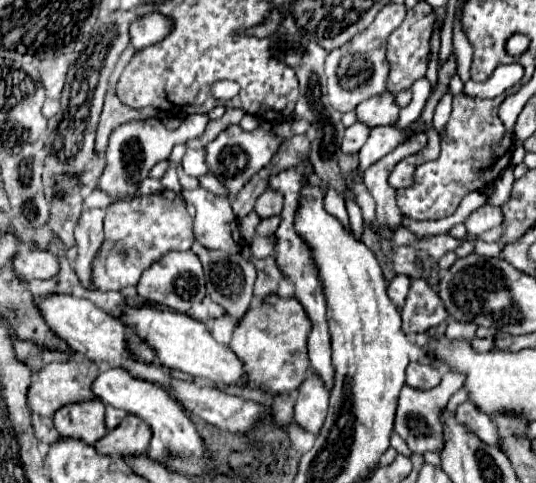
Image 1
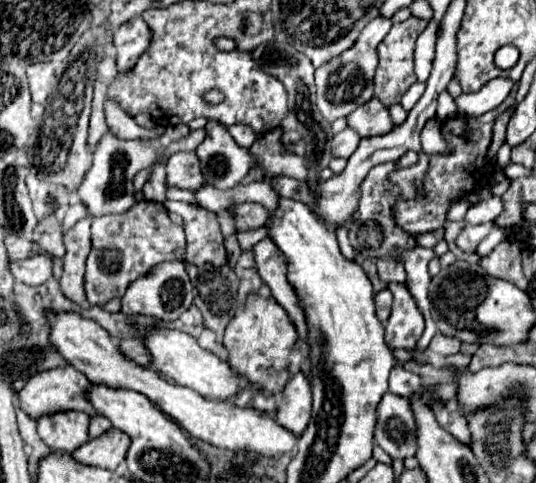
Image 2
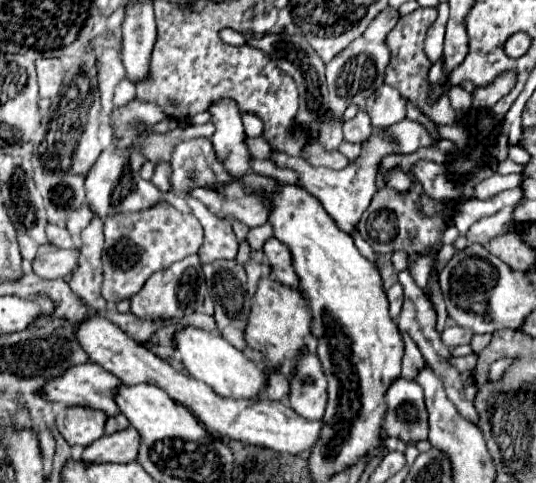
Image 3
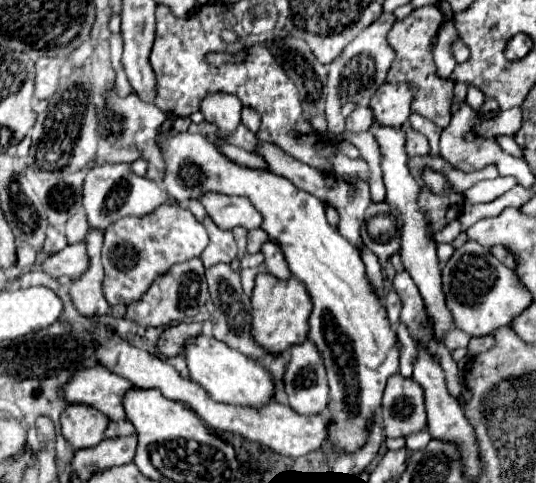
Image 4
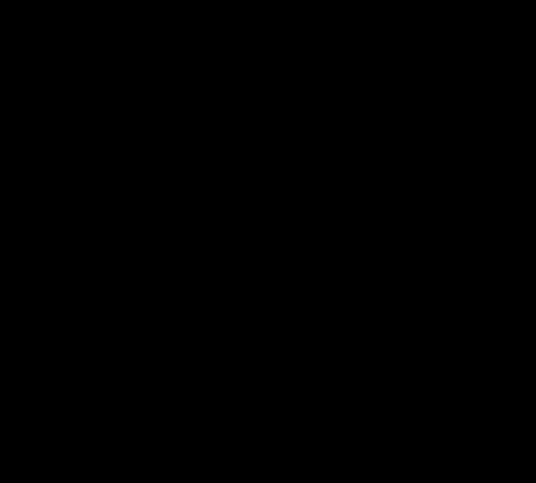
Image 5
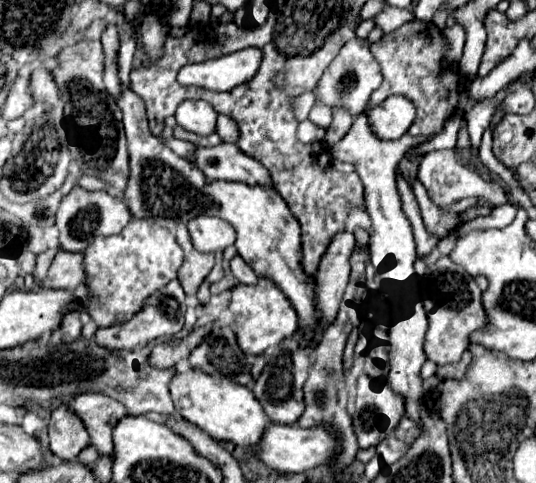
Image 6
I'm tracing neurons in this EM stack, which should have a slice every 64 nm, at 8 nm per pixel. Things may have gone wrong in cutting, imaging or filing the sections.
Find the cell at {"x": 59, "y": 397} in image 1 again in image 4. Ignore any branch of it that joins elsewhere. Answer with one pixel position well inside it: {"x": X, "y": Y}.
{"x": 103, "y": 391}

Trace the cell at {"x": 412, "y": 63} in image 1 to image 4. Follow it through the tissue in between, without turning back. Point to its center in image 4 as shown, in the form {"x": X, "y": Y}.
{"x": 413, "y": 38}

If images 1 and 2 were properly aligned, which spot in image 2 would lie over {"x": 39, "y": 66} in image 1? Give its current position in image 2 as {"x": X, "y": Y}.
{"x": 29, "y": 71}

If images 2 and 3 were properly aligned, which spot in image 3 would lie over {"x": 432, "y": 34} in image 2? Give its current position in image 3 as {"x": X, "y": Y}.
{"x": 442, "y": 23}

